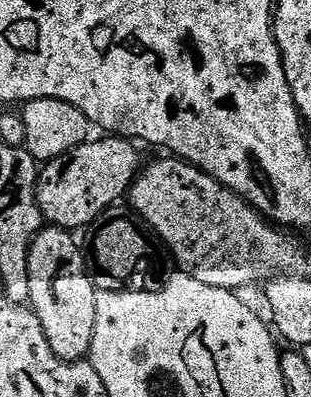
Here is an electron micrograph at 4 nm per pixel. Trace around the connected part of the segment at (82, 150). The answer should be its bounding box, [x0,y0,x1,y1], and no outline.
[37,135,141,231]

